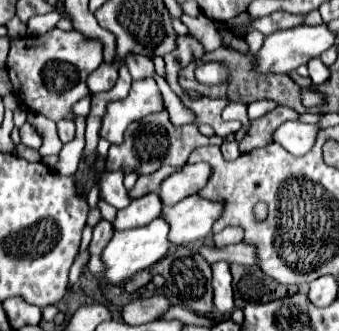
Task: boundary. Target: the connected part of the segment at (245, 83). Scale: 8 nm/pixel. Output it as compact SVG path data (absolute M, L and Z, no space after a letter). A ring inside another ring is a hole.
M217 49L217 51L211 51L207 53L203 59L199 62L206 63L210 61L217 61L217 63L223 63L227 69L229 69L229 77L227 81L223 83L223 87L219 85L203 85L195 79L195 62L192 61L189 67L185 67L179 75L179 83L183 89L189 89L189 91L197 91L201 95L209 95L209 97L227 97L231 101L241 101L241 103L251 103L255 99L275 99L279 105L287 105L291 109L295 109L297 113L305 113L307 107L303 107L301 103L301 95L299 95L299 85L286 74L272 74L257 75L255 67L253 67L253 57L247 57L247 55L241 55L239 51L229 51L229 49Z

